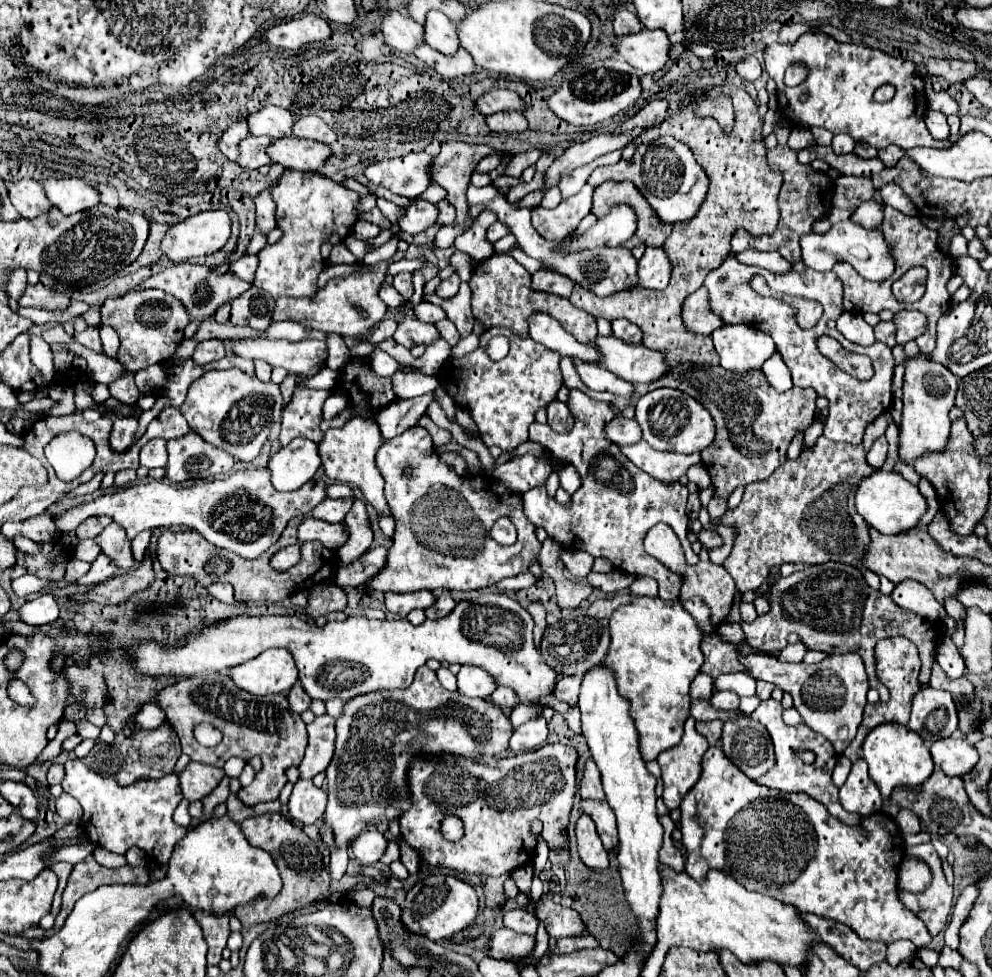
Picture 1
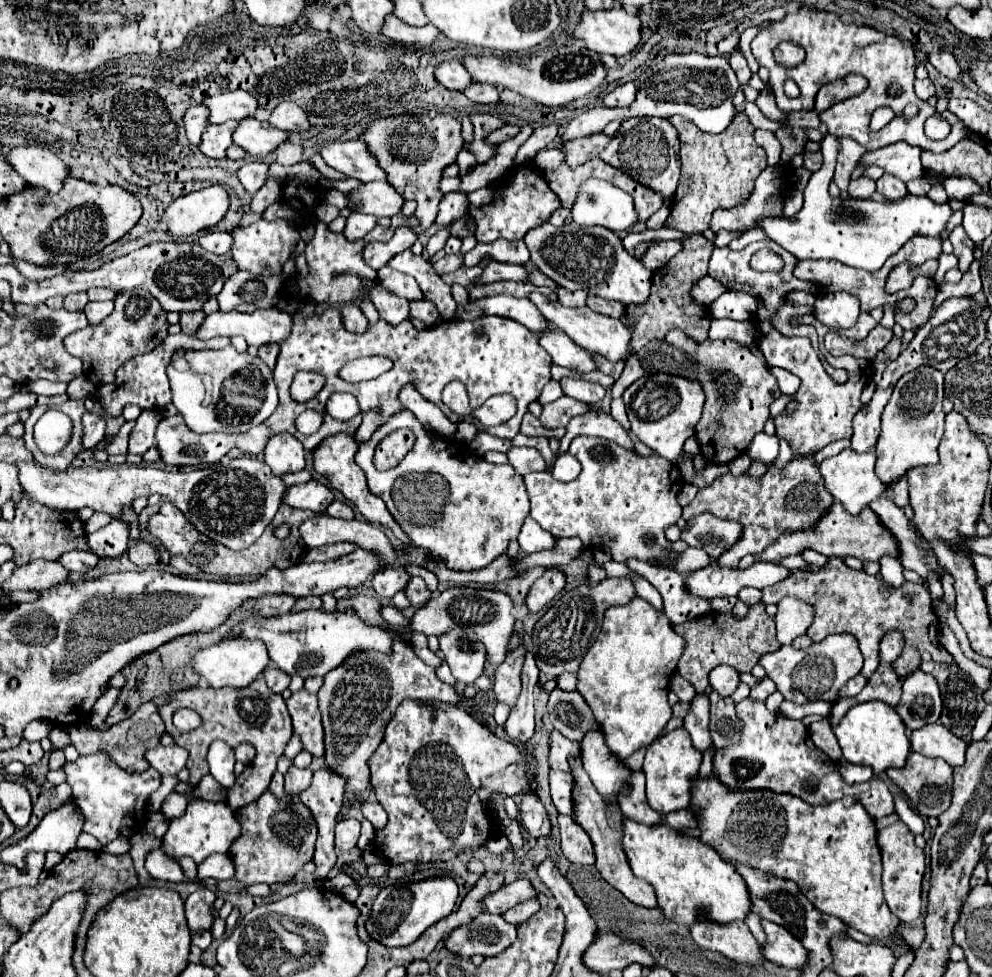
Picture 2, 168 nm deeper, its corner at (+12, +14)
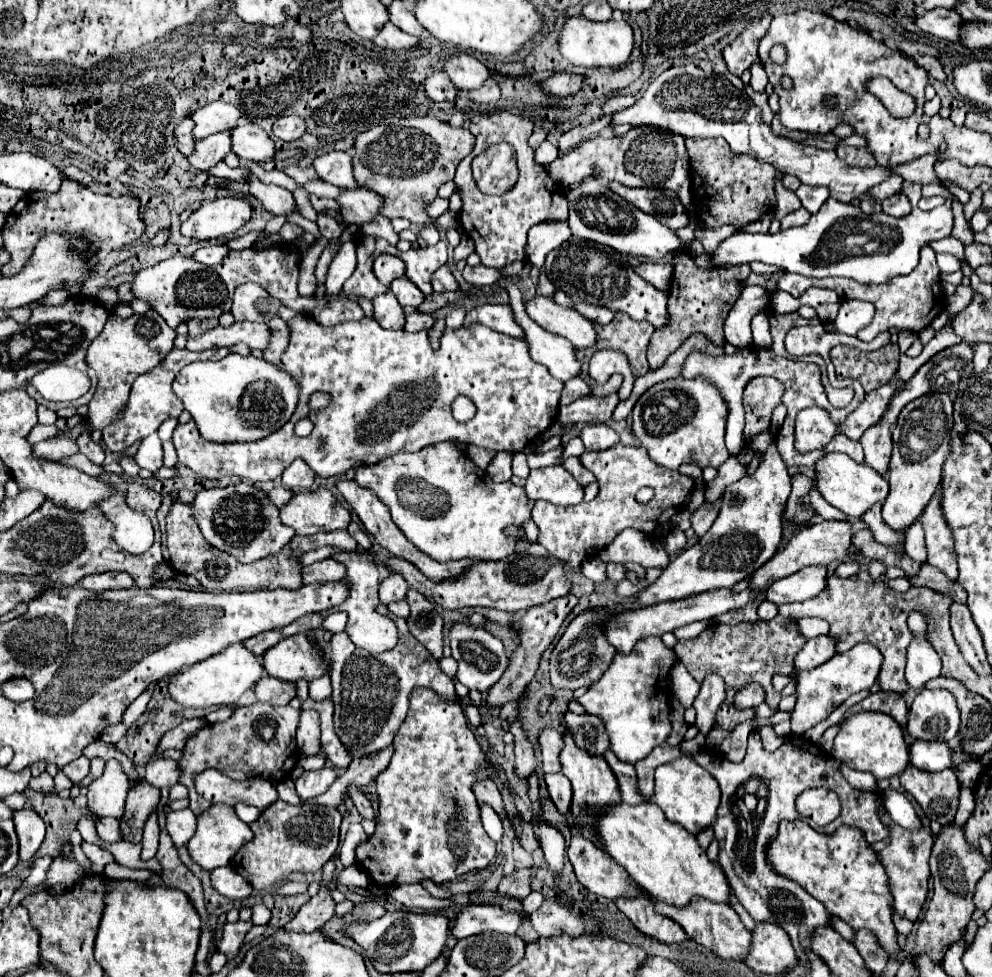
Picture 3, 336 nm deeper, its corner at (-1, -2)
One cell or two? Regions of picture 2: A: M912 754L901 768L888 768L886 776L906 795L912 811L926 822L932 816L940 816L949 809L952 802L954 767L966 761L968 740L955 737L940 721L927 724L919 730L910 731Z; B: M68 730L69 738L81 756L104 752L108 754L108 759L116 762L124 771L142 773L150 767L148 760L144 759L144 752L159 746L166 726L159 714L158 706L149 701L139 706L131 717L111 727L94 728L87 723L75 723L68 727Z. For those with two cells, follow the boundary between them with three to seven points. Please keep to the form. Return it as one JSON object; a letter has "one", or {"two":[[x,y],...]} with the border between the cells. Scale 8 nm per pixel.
{"A":{"two":[[912,752],[916,751],[929,757],[942,758],[953,767]]},"B":"one"}

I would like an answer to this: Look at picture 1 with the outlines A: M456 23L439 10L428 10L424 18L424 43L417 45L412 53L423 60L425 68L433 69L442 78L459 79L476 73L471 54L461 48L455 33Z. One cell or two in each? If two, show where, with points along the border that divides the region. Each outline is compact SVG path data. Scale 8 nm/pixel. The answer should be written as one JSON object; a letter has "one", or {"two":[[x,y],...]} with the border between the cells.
{"A":{"two":[[424,43],[445,54],[452,54],[459,46]]}}

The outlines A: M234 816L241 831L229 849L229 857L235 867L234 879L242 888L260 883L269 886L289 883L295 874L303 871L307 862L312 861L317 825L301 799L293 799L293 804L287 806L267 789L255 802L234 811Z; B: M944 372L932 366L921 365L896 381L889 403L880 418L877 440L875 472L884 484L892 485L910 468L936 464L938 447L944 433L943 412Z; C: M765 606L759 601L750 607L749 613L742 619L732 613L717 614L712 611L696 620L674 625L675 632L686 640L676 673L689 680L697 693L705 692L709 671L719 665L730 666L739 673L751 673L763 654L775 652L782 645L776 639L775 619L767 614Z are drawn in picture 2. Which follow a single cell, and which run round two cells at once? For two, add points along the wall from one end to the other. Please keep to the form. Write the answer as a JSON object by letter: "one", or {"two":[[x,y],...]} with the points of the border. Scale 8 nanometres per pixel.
{"A":"one","B":"one","C":"one"}

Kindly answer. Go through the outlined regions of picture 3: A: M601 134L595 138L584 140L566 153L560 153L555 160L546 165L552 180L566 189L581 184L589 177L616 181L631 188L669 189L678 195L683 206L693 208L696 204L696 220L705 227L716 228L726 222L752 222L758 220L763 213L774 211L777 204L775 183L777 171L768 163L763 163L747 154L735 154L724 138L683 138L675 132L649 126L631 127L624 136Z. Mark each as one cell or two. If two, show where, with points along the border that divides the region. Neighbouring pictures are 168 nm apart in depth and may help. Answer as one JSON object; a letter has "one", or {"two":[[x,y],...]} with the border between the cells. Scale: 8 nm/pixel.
{"A":{"two":[[685,139],[684,145],[690,167],[690,196],[692,203]]}}

